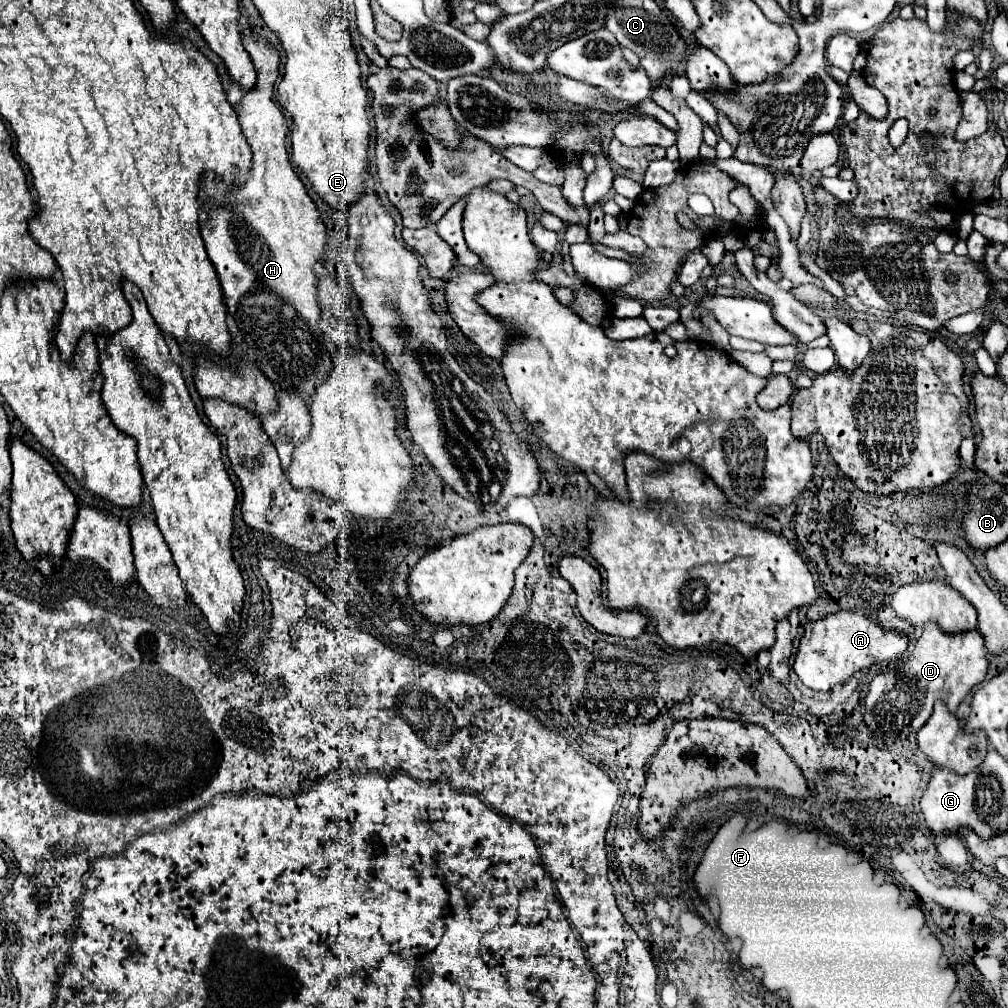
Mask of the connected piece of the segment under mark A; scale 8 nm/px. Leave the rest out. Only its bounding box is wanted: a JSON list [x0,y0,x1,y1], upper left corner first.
[793,612,907,692]

